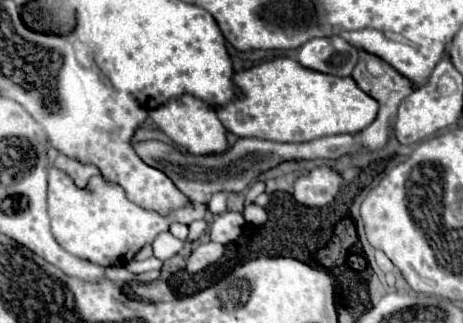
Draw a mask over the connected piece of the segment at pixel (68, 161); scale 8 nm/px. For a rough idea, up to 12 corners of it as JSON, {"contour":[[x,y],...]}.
{"contour":[[57,155],[55,167],[67,171],[83,187],[97,165]]}

